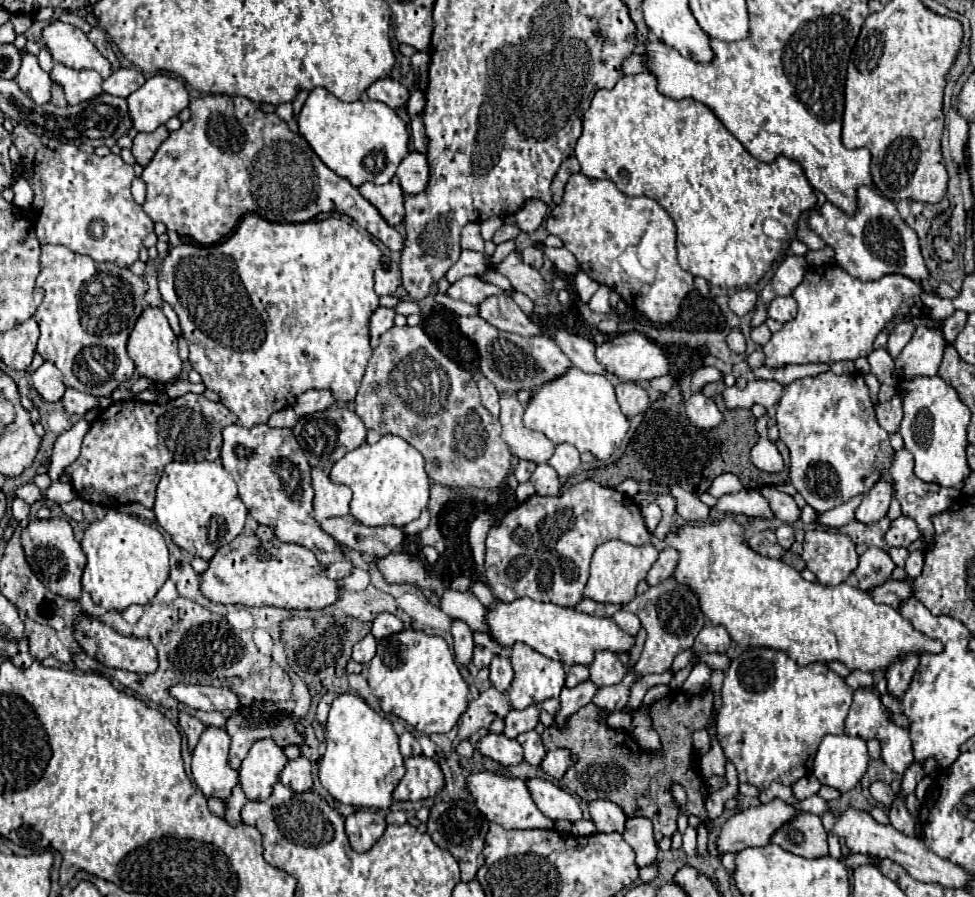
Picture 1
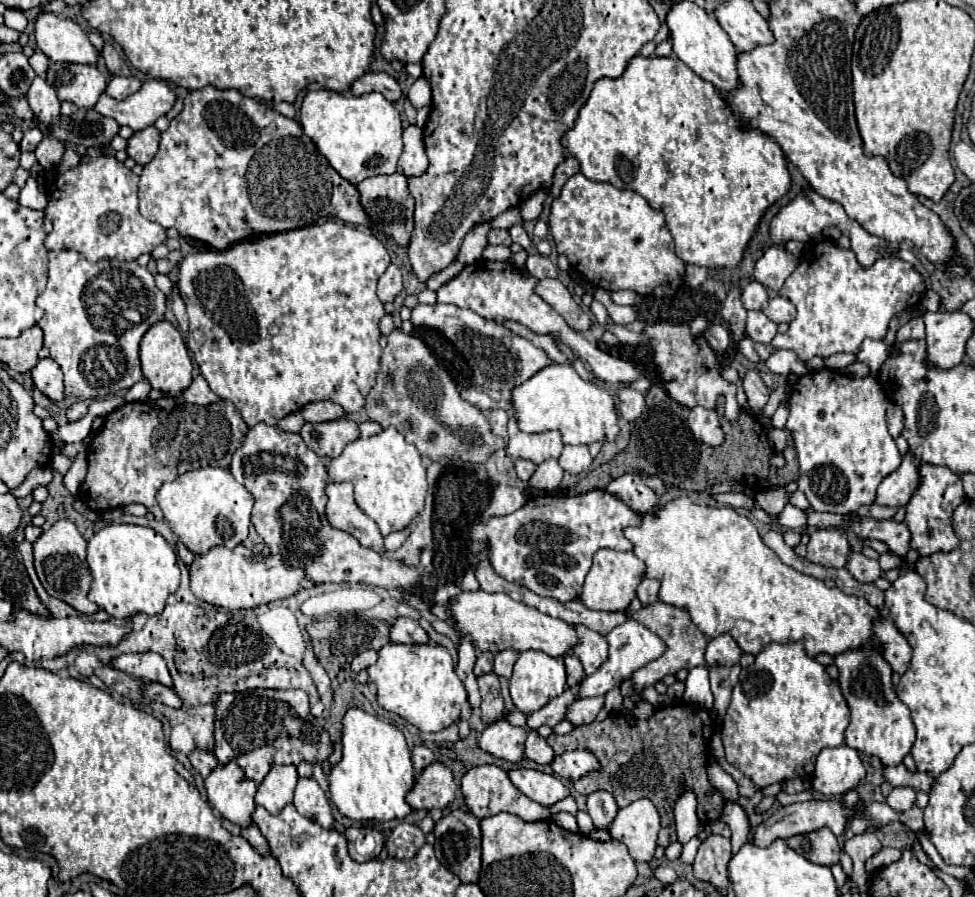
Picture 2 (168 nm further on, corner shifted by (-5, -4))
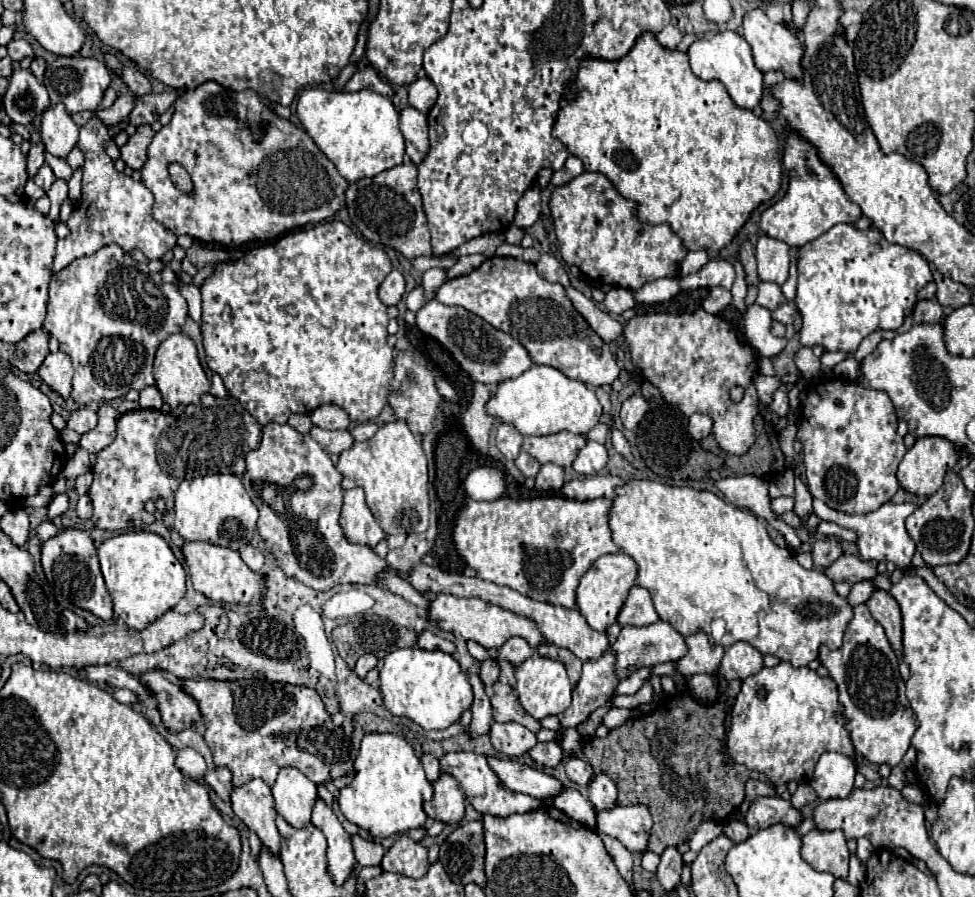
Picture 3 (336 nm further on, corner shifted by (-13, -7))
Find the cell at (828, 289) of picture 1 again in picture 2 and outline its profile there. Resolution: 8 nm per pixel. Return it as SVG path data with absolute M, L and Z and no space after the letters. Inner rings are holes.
M830 239L814 241L802 253L796 271L786 279L786 283L780 289L780 295L788 297L798 309L796 319L790 323L788 331L784 335L776 335L770 341L770 345L774 349L794 349L804 361L816 355L824 359L834 353L856 353L866 337L882 339L888 331L890 319L896 313L904 311L906 307L918 305L924 293L926 293L924 279L912 263L906 263L898 257L880 257L870 267L862 267L852 249L842 249Z

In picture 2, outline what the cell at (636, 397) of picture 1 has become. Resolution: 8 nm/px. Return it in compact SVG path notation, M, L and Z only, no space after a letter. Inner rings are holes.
M622 387L618 391L618 413L620 417L624 417L626 421L636 421L640 417L640 413L644 411L646 403L644 403L644 395L630 389L630 387Z

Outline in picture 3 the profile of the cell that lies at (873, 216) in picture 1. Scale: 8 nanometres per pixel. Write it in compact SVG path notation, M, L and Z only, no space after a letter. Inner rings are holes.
M788 134L788 146L784 152L784 170L788 172L790 184L786 196L776 202L772 208L762 212L760 228L770 238L782 240L788 246L802 246L810 240L816 240L826 230L830 230L838 222L854 222L862 216L860 207L848 200L840 182L834 174L820 162L812 144L802 140L798 134Z

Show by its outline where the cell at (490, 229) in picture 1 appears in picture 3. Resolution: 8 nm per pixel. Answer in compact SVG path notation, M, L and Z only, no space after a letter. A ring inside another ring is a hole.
M534 184L530 190L524 192L524 196L518 202L518 210L516 216L512 220L512 226L518 228L530 228L540 214L540 188L538 184Z

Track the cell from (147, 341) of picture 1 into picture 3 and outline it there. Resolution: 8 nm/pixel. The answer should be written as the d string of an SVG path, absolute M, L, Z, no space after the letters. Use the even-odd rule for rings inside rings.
M178 332L168 336L156 352L154 358L154 378L156 378L156 386L164 398L166 404L170 404L172 408L176 408L178 404L198 404L200 396L206 394L210 390L210 380L206 378L206 372L198 360L198 352L196 352L196 344L192 342L190 336Z

